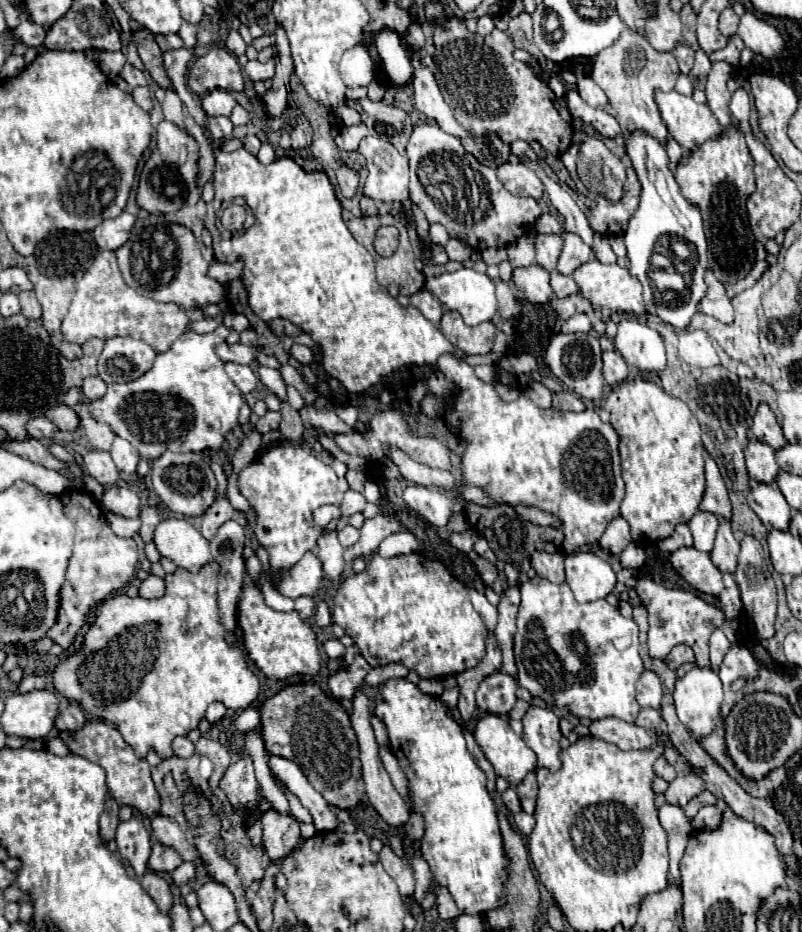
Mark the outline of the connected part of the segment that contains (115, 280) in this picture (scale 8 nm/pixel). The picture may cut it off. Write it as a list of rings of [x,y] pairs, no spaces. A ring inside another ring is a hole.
[[[100,251],[92,261],[90,269],[76,285],[76,295],[70,305],[68,315],[62,323],[64,339],[70,343],[82,345],[90,337],[110,339],[116,335],[128,335],[140,339],[154,347],[156,353],[168,351],[170,345],[182,335],[190,331],[190,317],[176,303],[158,303],[150,297],[136,293],[122,279],[122,273],[116,263],[114,251]]]

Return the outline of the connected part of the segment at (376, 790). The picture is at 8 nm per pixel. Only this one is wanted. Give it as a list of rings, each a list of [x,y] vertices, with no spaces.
[[[358,689],[356,695],[354,695],[354,707],[352,707],[352,713],[350,713],[350,721],[352,721],[352,727],[358,735],[358,745],[360,745],[360,761],[362,761],[362,777],[364,777],[364,783],[366,783],[366,797],[370,799],[372,807],[380,813],[380,817],[390,825],[390,827],[404,827],[408,823],[408,817],[410,817],[410,811],[404,803],[404,799],[398,795],[398,791],[392,787],[392,781],[386,773],[386,769],[382,767],[382,761],[378,757],[378,745],[376,745],[376,739],[374,739],[374,731],[372,731],[372,725],[370,725],[370,705],[368,705],[368,697]]]

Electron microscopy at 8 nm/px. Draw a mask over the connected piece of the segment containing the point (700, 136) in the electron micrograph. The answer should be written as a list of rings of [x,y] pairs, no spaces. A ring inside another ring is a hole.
[[[656,91],[656,105],[668,133],[686,149],[696,149],[698,143],[716,137],[722,129],[708,105],[696,103],[692,97],[684,97],[678,91]]]

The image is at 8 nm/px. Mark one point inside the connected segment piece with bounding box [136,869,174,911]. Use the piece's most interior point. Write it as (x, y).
(157, 885)

